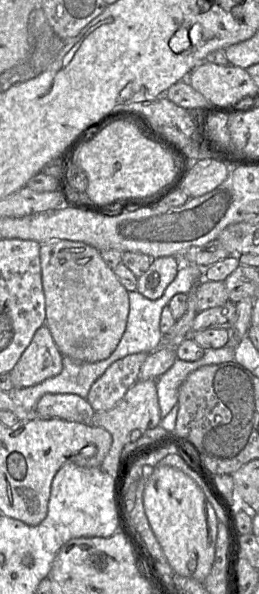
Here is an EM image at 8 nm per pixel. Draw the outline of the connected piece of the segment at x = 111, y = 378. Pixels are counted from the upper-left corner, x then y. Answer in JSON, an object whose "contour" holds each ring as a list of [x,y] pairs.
{"contour":[[[148,353],[128,355],[111,364],[91,386],[87,396],[95,412],[111,410],[138,381]]]}

